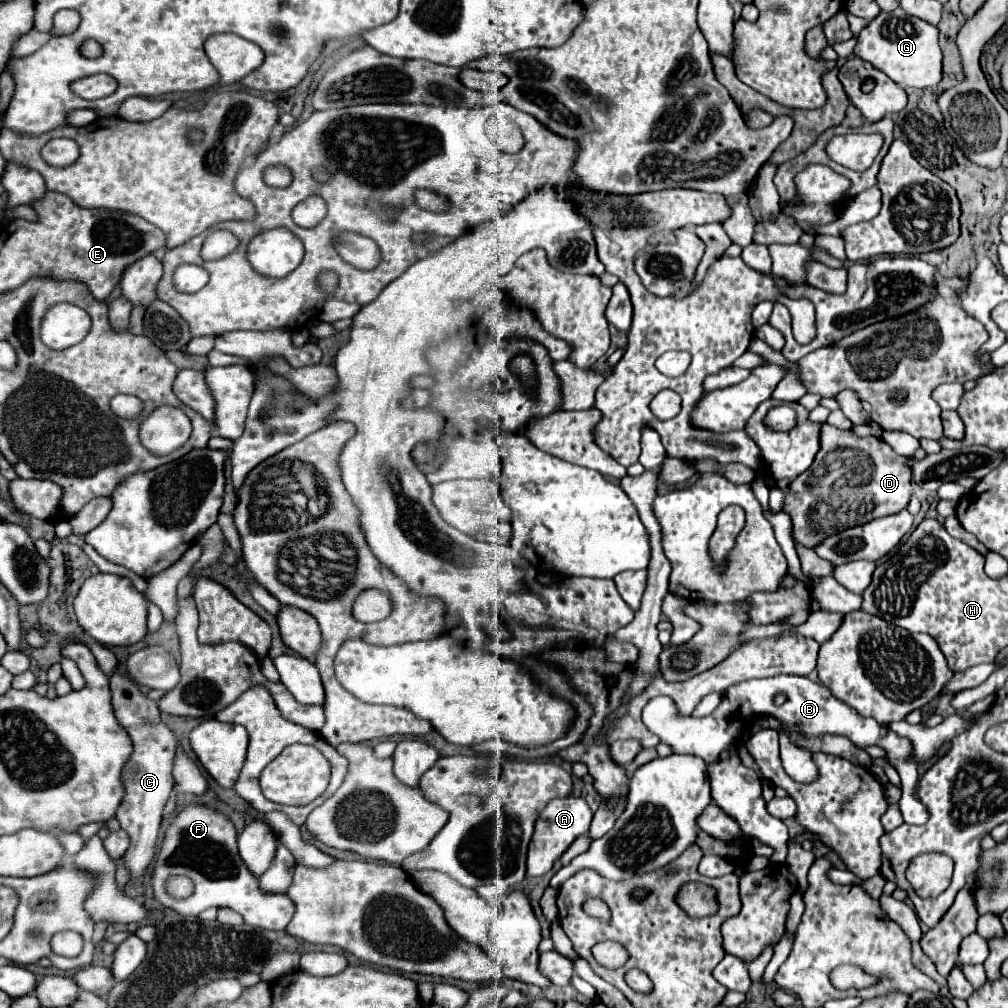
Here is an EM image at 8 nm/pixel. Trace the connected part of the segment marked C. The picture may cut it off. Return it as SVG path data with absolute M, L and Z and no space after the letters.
M123 673L111 675L111 695L113 695L113 709L119 725L127 731L127 735L133 741L133 753L123 765L121 771L121 783L125 789L123 801L117 809L117 819L121 823L121 829L127 831L131 839L131 847L125 853L125 865L131 871L131 879L137 879L143 875L147 865L151 863L155 855L155 843L161 827L161 815L165 809L165 803L173 791L175 779L173 779L173 759L177 751L177 739L173 733L163 725L157 703L147 699L139 687Z

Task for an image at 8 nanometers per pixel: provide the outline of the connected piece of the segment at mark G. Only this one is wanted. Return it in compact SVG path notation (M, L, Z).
M901 9L881 11L861 33L855 55L883 71L901 87L933 87L941 81L941 49L937 45L937 27L905 15Z

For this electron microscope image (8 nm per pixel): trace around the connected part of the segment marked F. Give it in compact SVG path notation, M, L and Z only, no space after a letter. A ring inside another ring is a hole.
M189 803L185 805L169 823L161 849L155 859L153 869L153 893L155 899L179 915L191 915L209 909L209 907L229 907L237 911L247 925L281 931L287 927L295 913L295 903L291 903L287 893L265 893L259 887L257 877L247 871L243 859L239 859L237 849L237 831L233 821L219 813L213 807ZM169 875L187 875L195 881L195 893L187 899L173 899L165 891L165 879Z

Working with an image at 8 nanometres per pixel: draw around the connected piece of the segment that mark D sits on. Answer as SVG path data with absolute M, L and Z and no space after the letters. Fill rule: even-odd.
M825 423L821 427L819 453L815 455L813 465L795 477L785 493L783 511L793 519L795 541L807 549L815 549L827 535L905 509L913 493L913 481L903 459L905 457L897 455L883 439L859 439L853 431L839 431ZM827 465L841 465L839 471L831 473L831 479Z

